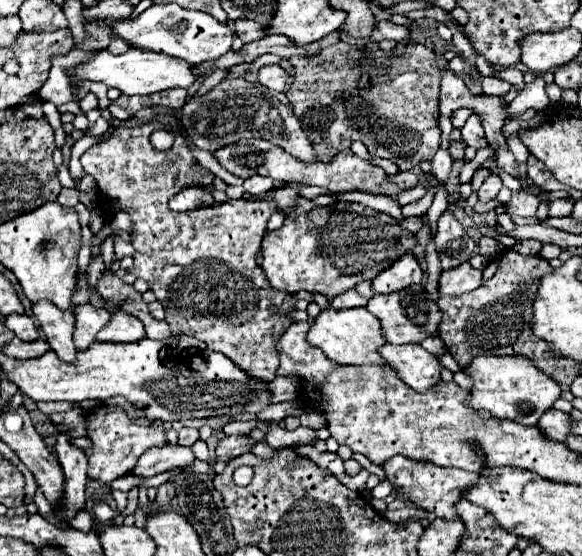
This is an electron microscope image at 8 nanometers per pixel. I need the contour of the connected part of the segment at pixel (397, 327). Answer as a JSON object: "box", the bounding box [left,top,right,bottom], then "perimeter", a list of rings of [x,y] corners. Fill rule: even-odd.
{"box":[367,286,443,344],"perimeter":[[[411,286],[391,294],[371,296],[367,310],[381,320],[383,332],[391,344],[419,344],[427,336],[437,334],[437,328],[443,320],[443,312],[435,304],[435,300],[425,300],[425,298],[431,298],[431,294],[423,286]]]}

